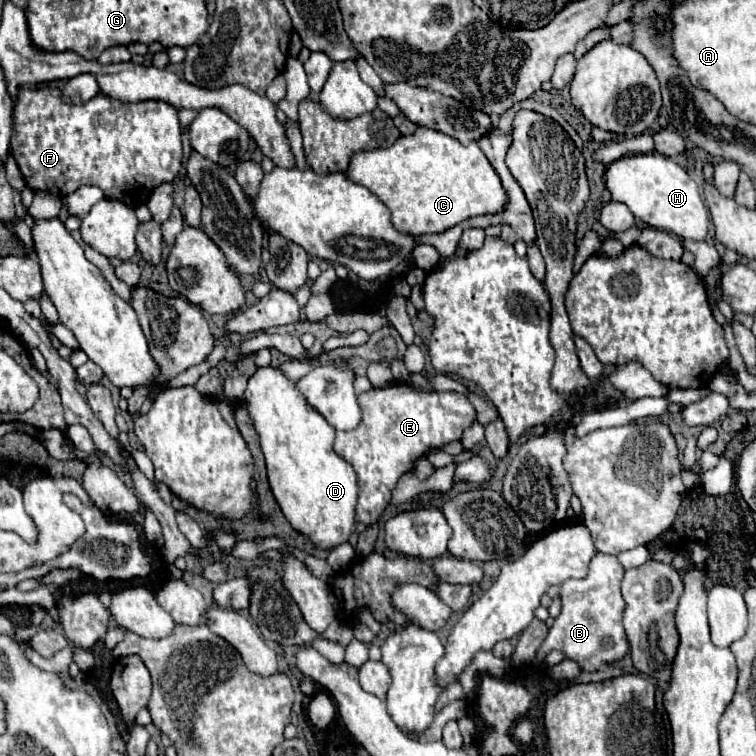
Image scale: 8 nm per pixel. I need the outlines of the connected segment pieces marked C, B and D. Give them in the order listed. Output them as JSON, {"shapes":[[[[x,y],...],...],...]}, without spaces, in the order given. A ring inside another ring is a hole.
{"shapes":[[[[427,127],[399,137],[391,147],[353,155],[345,175],[371,189],[389,207],[395,229],[411,235],[441,233],[469,217],[505,211],[507,205],[507,191],[477,143],[467,147]]],[[[597,553],[589,563],[589,573],[583,579],[567,579],[561,583],[561,613],[555,619],[553,627],[549,629],[545,641],[541,643],[533,665],[539,665],[551,649],[559,649],[567,659],[575,661],[581,671],[597,671],[603,663],[619,661],[627,655],[629,643],[621,623],[625,601],[621,597],[621,579],[623,579],[623,565],[617,561],[615,555]],[[603,637],[613,639],[611,647],[601,643]]],[[[257,367],[249,377],[243,405],[255,425],[267,461],[269,485],[283,515],[317,547],[331,549],[355,531],[357,481],[353,467],[333,451],[335,429],[315,411],[279,367]]]]}

